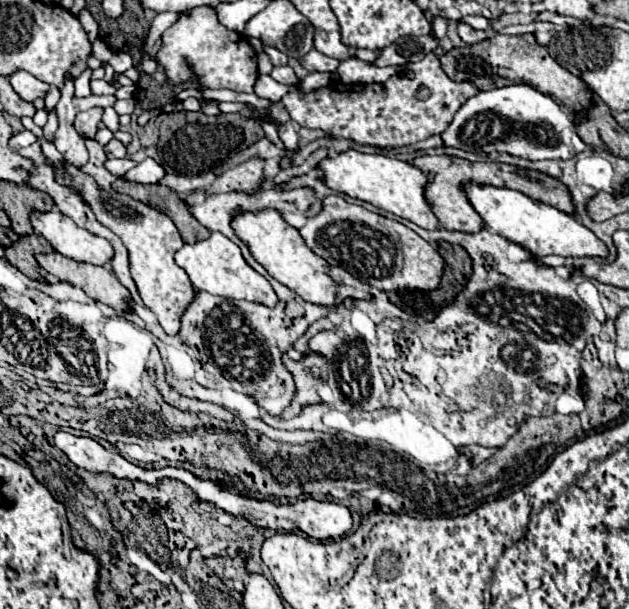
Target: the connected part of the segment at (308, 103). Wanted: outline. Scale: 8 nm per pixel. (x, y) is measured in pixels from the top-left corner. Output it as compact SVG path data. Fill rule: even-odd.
M434 53L406 67L414 71L414 79L396 75L386 83L372 85L346 85L342 81L332 81L312 93L290 91L282 97L282 105L294 123L308 129L320 129L330 137L350 139L354 143L366 143L380 149L408 147L428 139L430 135L440 135L450 125L458 107L474 97L478 89L472 83L454 83L448 79ZM420 87L430 91L430 97L424 101L416 97Z

